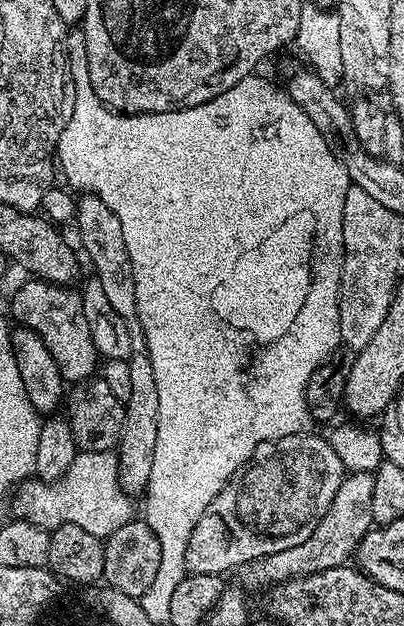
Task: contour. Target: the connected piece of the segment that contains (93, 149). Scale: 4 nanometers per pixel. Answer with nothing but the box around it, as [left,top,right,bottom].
[55,30,349,606]

